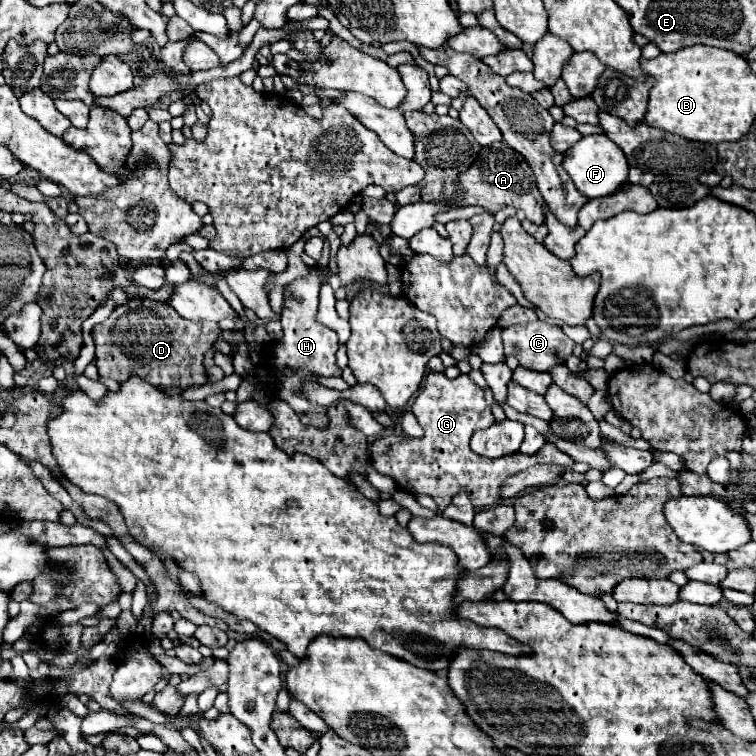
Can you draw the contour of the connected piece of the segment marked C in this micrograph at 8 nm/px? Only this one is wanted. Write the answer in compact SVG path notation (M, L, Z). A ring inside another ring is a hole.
M545 321L505 327L501 333L503 333L505 355L517 357L521 367L527 367L527 369L533 369L533 371L549 371L557 363L565 363L573 355L573 347L575 347L575 341L571 341L563 333L561 327L545 323Z

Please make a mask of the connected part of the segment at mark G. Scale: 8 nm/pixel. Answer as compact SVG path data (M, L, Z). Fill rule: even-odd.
M429 373L421 393L415 397L415 417L423 427L425 435L421 439L409 435L395 435L395 431L387 431L385 437L375 439L371 447L371 465L395 483L417 495L429 493L435 497L439 509L443 511L451 497L459 491L469 493L473 505L477 509L493 507L501 501L503 481L535 463L555 463L563 467L571 467L573 459L553 447L553 443L545 443L537 455L503 455L501 459L485 459L469 449L469 437L475 429L485 429L493 421L491 407L485 403L483 391L469 379L469 375L459 375L457 379L447 379L443 373ZM453 383L455 383L455 401L453 401Z

